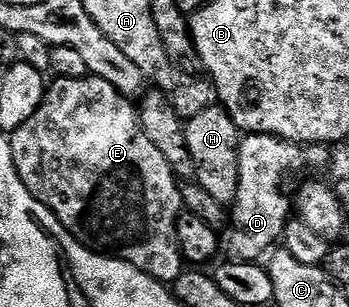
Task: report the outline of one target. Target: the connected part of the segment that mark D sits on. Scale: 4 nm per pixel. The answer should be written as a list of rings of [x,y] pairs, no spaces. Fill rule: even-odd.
[[[247,134],[240,139],[239,189],[235,203],[229,208],[229,227],[225,232],[225,252],[230,259],[262,261],[282,241],[283,231],[293,212],[293,200],[289,192],[287,196],[287,175],[301,171],[306,164],[311,168],[325,167],[331,160],[331,152],[330,147],[322,144],[300,146],[292,144],[290,140],[282,140],[280,136]]]

